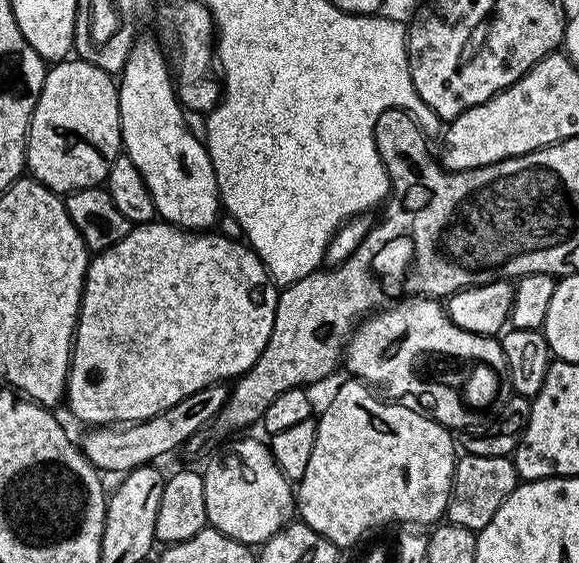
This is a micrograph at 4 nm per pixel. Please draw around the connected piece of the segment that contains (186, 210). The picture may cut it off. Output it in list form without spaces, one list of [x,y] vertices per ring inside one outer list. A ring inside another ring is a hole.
[[[135,38],[132,49],[128,53],[128,61],[122,66],[120,78],[117,80],[124,155],[132,161],[132,165],[136,165],[136,169],[140,169],[140,177],[144,177],[144,185],[148,185],[148,193],[152,197],[159,220],[172,223],[184,231],[206,233],[219,222],[220,218],[216,173],[212,169],[212,161],[210,154],[206,152],[205,142],[199,136],[197,139],[186,124],[188,115],[182,104],[178,102],[178,93],[174,89],[167,56],[166,59],[162,56],[163,48],[159,40],[155,39]]]

